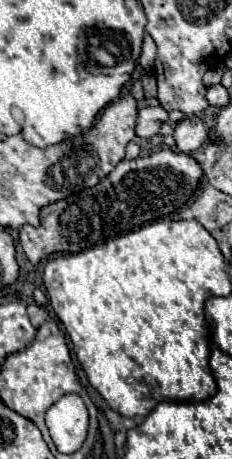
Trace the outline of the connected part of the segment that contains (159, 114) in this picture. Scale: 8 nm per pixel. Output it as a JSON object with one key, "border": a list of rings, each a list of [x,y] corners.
{"border":[[[146,106],[138,112],[136,136],[138,138],[152,138],[158,134],[160,126],[168,120],[168,112],[162,106]]]}

